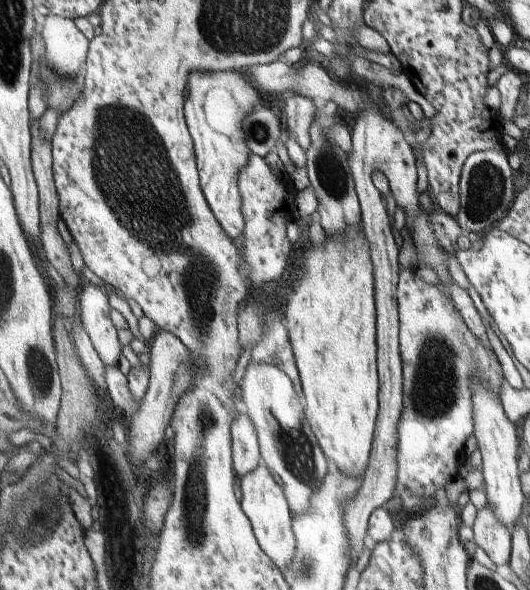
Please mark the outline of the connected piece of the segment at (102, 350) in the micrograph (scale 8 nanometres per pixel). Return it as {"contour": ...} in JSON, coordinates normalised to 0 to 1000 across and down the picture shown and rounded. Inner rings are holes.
{"contour":[[[158,478],[147,497],[147,537],[194,617],[219,624],[226,608],[226,578],[209,531],[204,503],[185,485]]]}

